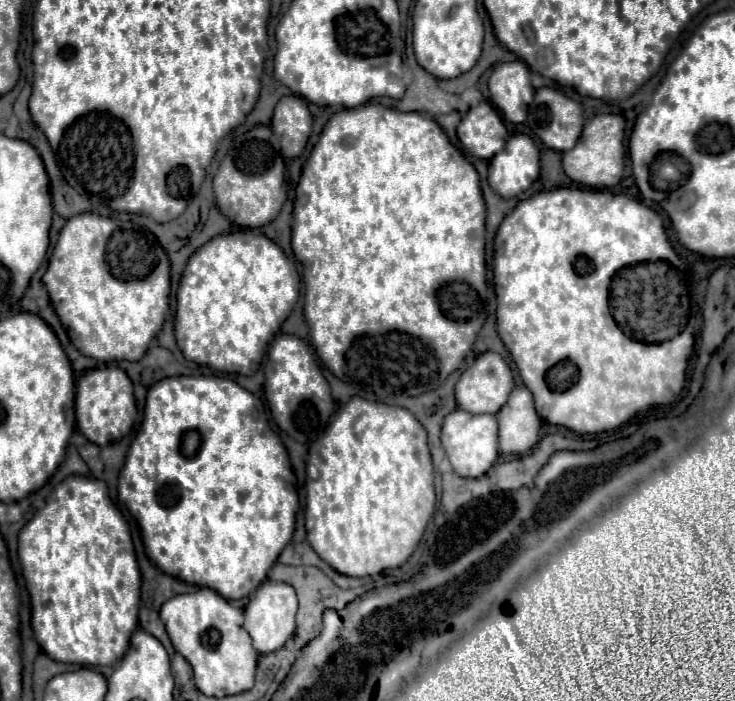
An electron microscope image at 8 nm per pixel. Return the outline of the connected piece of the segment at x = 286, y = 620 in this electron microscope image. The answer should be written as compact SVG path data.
M271 580L261 582L261 586L255 590L249 604L245 606L245 630L253 638L255 650L259 654L269 654L283 648L283 644L295 632L295 614L297 614L297 594L293 586Z

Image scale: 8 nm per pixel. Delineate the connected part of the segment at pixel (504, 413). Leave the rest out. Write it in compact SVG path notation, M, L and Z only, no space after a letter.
M525 386L513 388L507 404L497 412L501 454L523 454L539 442L541 418L533 406L533 394Z

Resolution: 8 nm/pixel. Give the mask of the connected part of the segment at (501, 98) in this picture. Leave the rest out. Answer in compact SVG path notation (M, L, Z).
M523 60L497 64L487 86L493 104L503 112L505 120L519 124L527 118L527 106L533 100L533 86L529 80L529 68Z

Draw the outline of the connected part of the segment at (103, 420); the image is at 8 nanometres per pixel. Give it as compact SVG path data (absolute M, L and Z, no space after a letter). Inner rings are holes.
M95 368L79 376L75 390L75 418L79 430L95 444L105 446L109 442L121 440L133 426L137 416L133 384L121 368Z

